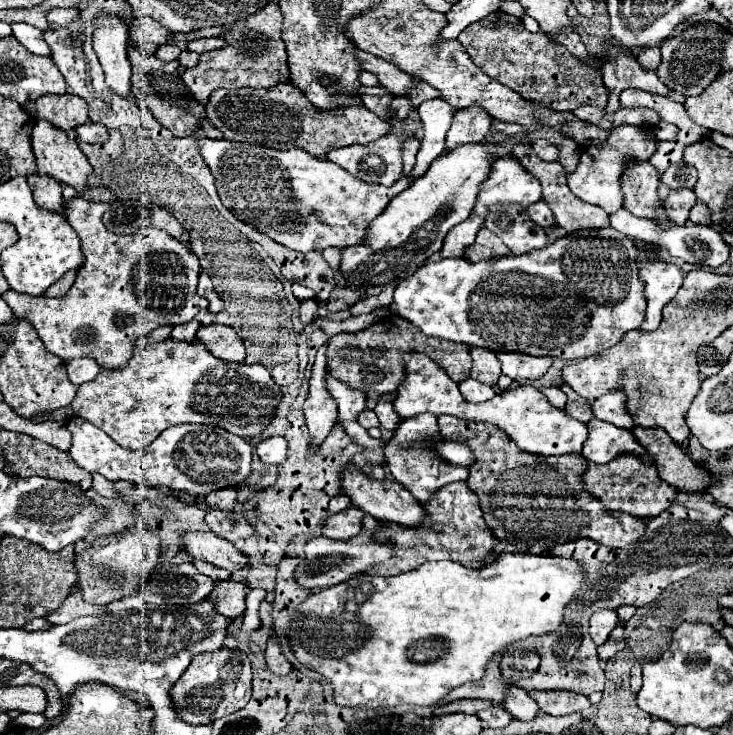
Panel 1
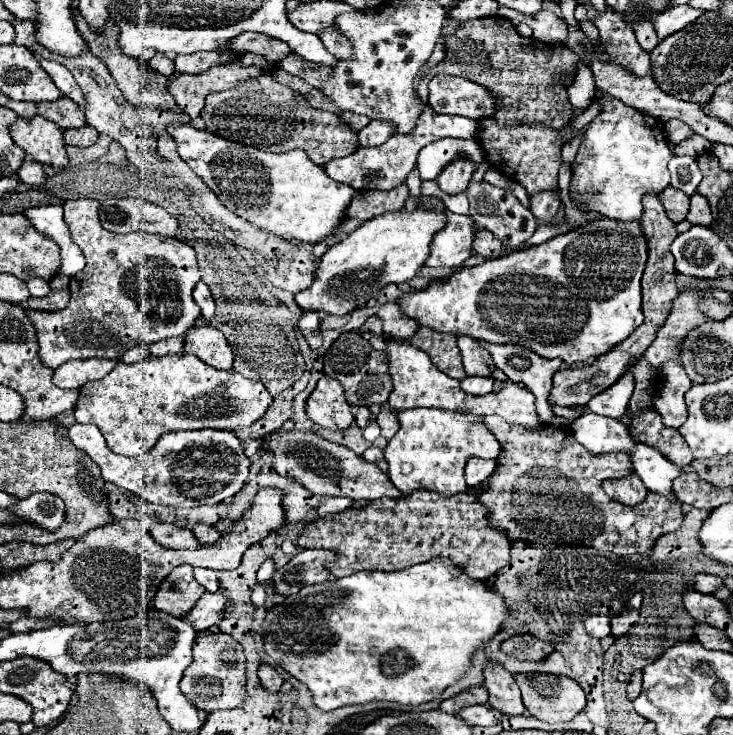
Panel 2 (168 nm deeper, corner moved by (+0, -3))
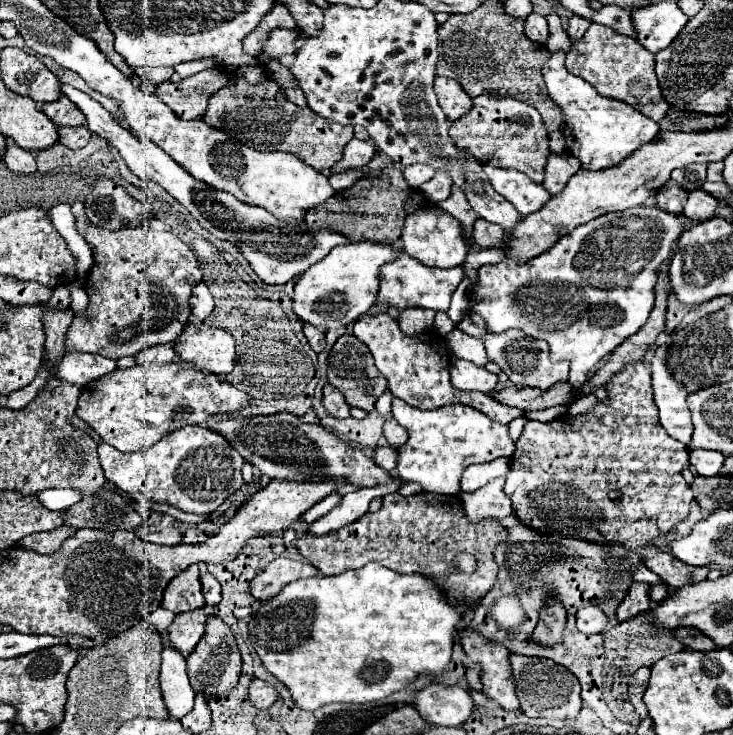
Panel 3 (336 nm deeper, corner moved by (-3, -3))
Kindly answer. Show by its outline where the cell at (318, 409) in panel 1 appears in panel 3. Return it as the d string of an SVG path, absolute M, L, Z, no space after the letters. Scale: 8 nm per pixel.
M330 384L324 386L324 398L322 404L326 406L326 410L334 416L334 418L346 418L350 416L350 406L346 404L342 392Z

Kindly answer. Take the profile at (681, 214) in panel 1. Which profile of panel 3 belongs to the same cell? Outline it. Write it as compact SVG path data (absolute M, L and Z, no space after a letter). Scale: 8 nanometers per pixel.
M664 184L658 192L656 192L656 204L670 212L670 214L676 214L680 216L682 214L682 208L688 200L688 194L684 188L680 188L678 184Z

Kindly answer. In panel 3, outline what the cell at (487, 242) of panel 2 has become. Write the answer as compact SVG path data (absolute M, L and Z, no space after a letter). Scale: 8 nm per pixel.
M478 220L472 230L472 238L480 248L494 248L504 242L504 230L498 224L490 224L486 220Z

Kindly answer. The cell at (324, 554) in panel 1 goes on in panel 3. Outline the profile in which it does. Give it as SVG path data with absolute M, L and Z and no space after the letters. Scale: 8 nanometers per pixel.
M276 558L272 560L256 578L250 580L248 592L254 596L254 600L268 600L270 596L278 594L284 584L298 578L310 578L316 576L318 570L306 562L296 562L288 558Z

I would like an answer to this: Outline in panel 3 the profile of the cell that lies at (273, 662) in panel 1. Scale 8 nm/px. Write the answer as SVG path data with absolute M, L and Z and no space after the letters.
M252 680L248 686L248 700L254 704L256 710L268 710L278 700L278 696L274 686L262 680Z

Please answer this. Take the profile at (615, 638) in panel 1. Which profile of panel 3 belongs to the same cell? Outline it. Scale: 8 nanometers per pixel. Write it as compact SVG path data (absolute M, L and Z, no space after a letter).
M634 582L628 590L628 594L624 596L622 604L616 610L618 622L626 622L638 614L642 614L646 608L650 608L650 596L648 596L650 584L642 584L642 582Z

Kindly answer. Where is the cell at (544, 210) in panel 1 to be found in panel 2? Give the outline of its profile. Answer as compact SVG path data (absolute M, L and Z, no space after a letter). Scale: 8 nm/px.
M541 192L541 194L535 194L529 198L529 210L535 214L537 220L545 222L545 224L551 224L557 214L559 214L559 208L561 208L561 200L555 192Z

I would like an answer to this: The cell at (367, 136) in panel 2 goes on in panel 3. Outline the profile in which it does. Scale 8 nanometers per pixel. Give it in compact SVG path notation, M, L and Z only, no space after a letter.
M350 140L350 144L346 144L344 148L344 156L338 164L334 164L330 170L326 170L326 176L332 174L340 174L340 172L348 172L348 170L356 170L362 168L370 162L370 158L374 156L374 140Z

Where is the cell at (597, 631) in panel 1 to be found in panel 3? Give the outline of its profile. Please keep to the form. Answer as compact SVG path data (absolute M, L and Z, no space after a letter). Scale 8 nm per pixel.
M584 606L576 612L576 626L584 634L600 634L608 624L606 614L598 606Z

